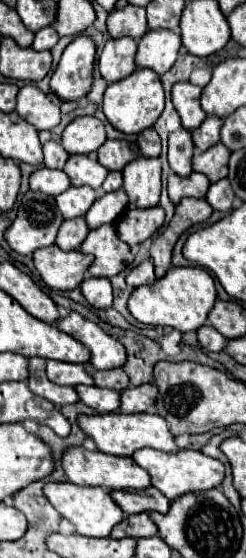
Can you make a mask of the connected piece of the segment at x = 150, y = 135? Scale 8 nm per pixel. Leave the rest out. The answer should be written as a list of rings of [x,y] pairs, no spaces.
[[[145,129],[143,133],[139,133],[137,145],[139,145],[139,153],[143,157],[159,157],[159,153],[161,153],[161,139],[155,129]]]

